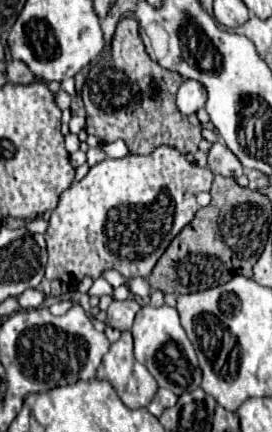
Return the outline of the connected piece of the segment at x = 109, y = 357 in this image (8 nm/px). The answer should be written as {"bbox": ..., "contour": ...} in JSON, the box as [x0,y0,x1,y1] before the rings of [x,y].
{"bbox":[97,332,157,410],"contour":[[[121,332],[121,338],[111,344],[97,370],[97,378],[109,380],[121,402],[133,410],[145,408],[157,392],[155,378],[133,356],[131,332]]]}

